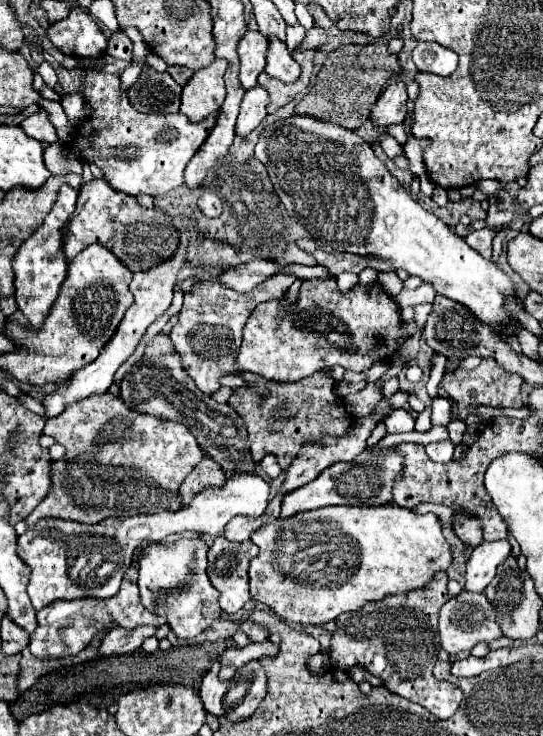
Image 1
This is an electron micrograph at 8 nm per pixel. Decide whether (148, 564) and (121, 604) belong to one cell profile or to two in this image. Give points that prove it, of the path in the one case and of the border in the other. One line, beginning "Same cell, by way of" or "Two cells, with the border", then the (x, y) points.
Two cells, with the border (137, 558), (138, 587), (141, 602), (153, 614), (166, 618), (168, 624)

